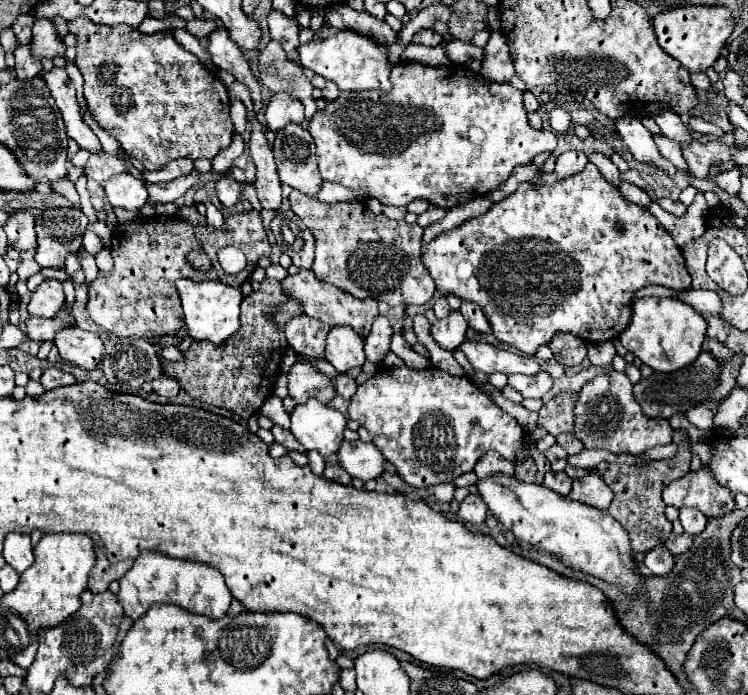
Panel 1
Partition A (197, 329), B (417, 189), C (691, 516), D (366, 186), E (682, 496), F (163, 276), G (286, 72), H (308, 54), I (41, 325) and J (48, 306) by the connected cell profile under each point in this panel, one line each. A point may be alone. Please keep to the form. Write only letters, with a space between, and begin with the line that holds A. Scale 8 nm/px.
A
B D
C
E
F
G
H
I
J

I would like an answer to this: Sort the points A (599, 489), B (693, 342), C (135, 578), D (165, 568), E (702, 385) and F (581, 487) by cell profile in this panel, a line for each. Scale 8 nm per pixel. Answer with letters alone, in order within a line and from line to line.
A F
B
C D
E

